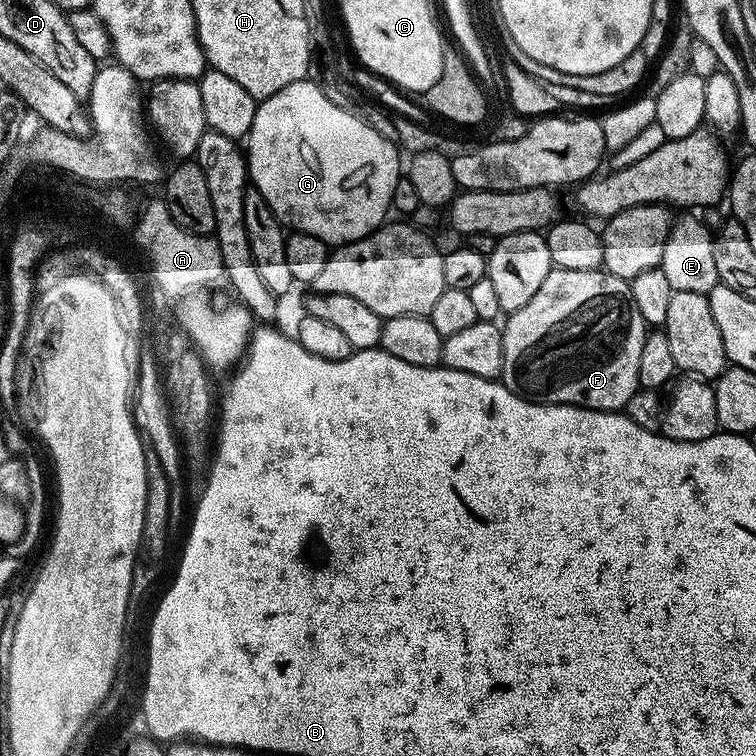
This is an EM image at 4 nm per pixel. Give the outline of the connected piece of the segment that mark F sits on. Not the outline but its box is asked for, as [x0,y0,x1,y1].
[502,267,646,412]

